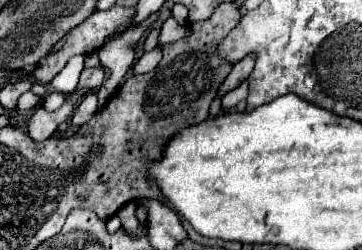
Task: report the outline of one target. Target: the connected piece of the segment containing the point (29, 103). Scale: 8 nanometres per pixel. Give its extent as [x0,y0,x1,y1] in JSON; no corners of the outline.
[17,91,40,110]

